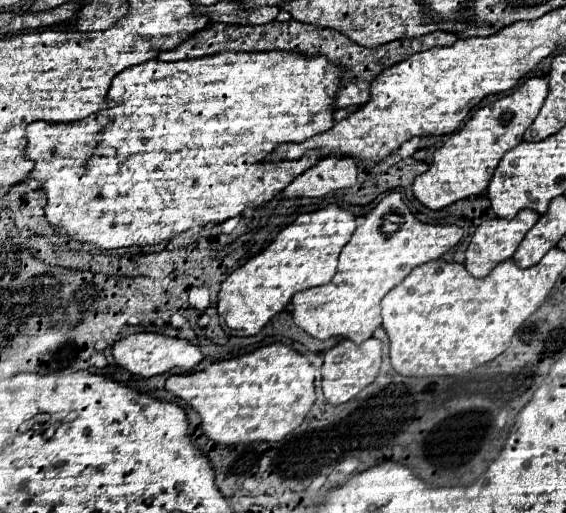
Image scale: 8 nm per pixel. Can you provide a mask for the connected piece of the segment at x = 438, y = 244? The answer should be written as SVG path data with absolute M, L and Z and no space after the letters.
M387 193L379 205L355 229L339 257L339 267L327 285L305 289L293 295L293 321L315 339L347 337L363 343L381 325L381 299L397 287L415 267L439 259L463 237L457 225L421 223L401 201L399 193Z

